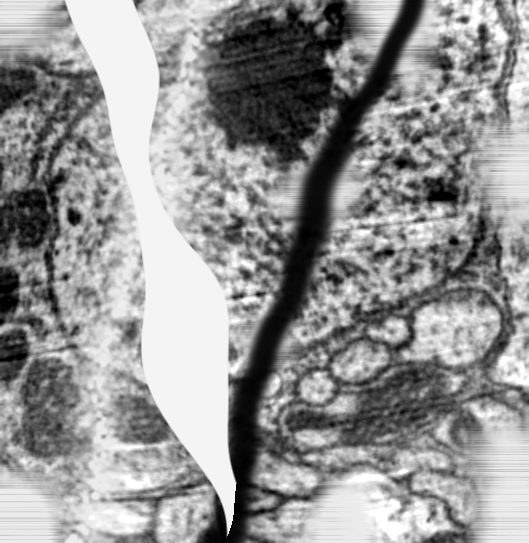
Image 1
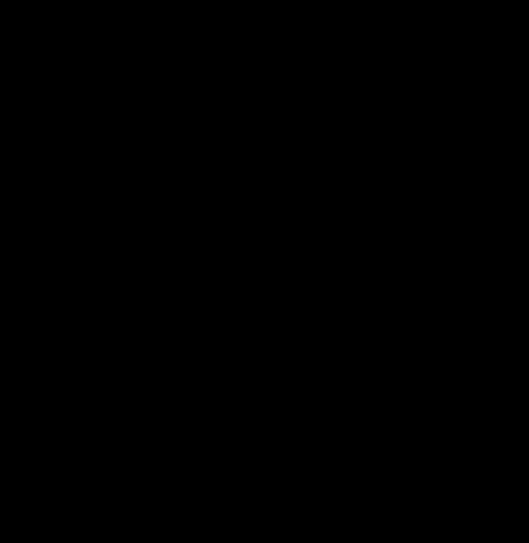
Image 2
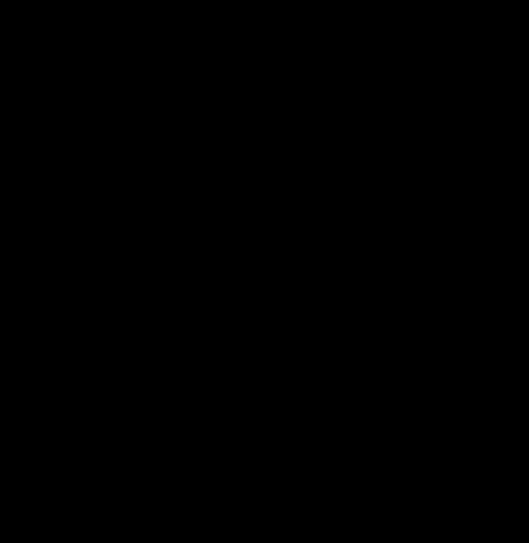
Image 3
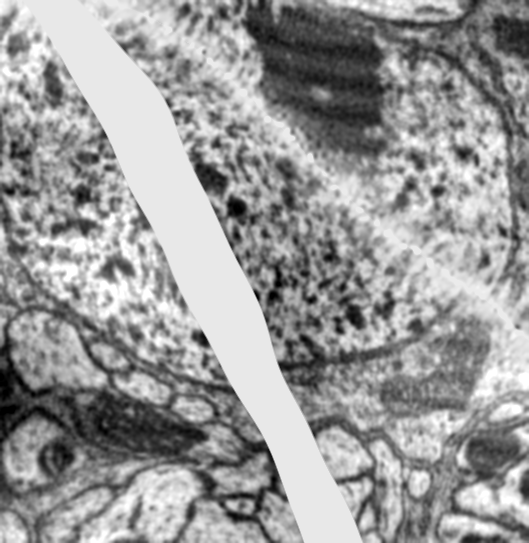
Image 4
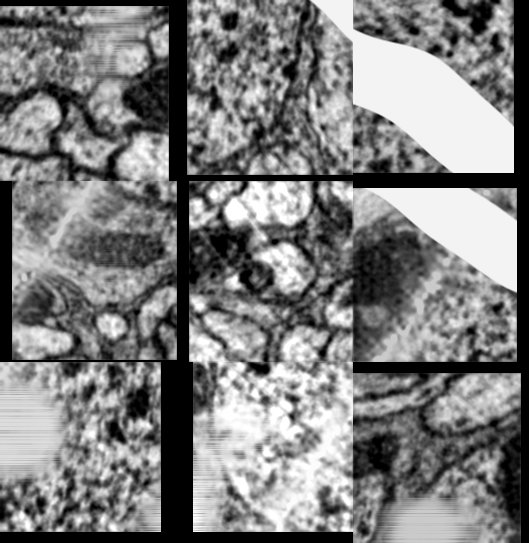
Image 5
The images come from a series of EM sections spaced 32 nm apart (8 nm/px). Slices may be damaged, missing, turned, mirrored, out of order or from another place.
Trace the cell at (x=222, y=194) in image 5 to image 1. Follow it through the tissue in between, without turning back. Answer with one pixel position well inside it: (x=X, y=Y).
(x=392, y=331)

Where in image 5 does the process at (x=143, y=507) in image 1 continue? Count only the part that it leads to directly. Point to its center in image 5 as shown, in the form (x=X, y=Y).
(x=111, y=326)

